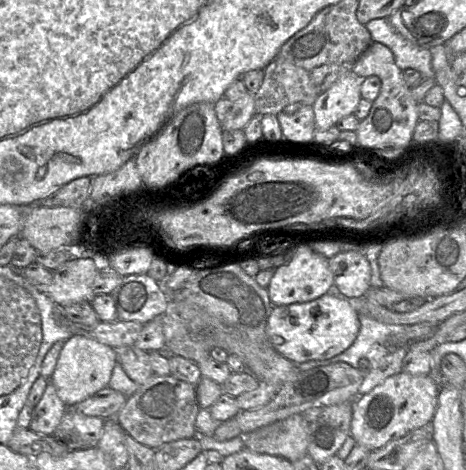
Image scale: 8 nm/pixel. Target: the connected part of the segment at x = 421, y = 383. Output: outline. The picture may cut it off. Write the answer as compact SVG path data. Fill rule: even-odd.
M400 372L388 377L369 393L357 397L353 403L350 435L356 444L371 451L409 432L430 426L438 404L440 387L431 375L411 375Z

